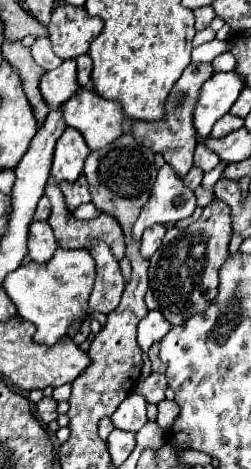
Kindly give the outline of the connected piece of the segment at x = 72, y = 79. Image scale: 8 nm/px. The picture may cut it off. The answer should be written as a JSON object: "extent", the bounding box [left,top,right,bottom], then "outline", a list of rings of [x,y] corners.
{"extent":[41,60,79,108],"outline":[[[65,60],[57,70],[49,70],[41,78],[41,94],[49,108],[61,106],[79,90],[75,60]]]}

